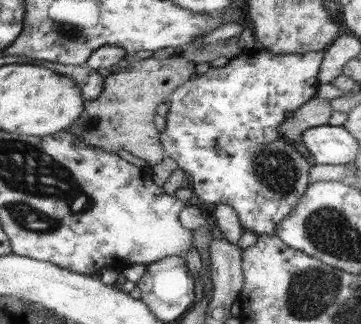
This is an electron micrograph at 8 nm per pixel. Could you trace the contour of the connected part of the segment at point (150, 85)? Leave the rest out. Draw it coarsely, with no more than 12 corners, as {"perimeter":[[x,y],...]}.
{"perimeter":[[174,55],[131,57],[66,131],[161,163],[156,106],[195,74]]}

